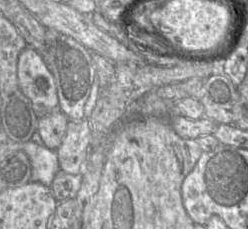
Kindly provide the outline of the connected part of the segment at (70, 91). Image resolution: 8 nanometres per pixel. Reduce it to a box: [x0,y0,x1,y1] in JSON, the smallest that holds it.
[41,29,96,122]

